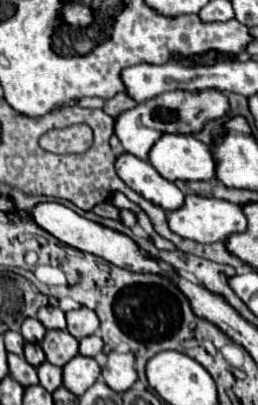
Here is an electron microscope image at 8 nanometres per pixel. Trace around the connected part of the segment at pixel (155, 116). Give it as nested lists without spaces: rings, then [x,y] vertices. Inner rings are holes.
[[[205,89],[199,93],[167,91],[129,111],[123,111],[115,119],[115,135],[119,137],[119,141],[127,153],[131,153],[139,159],[147,159],[149,149],[163,133],[183,133],[183,135],[197,133],[197,131],[201,131],[201,127],[207,119],[225,117],[227,111],[229,111],[229,103],[217,89]]]

